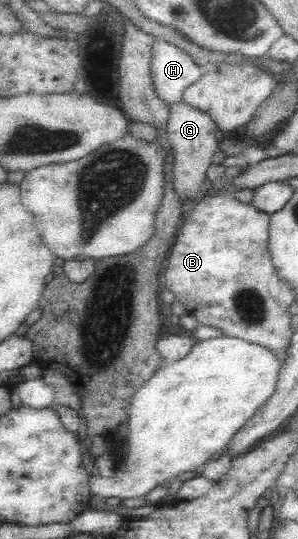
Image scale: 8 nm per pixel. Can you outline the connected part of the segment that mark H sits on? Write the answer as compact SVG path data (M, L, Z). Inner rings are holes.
M156 37L152 46L150 77L154 93L167 107L179 104L183 92L201 78L204 68L187 51Z

